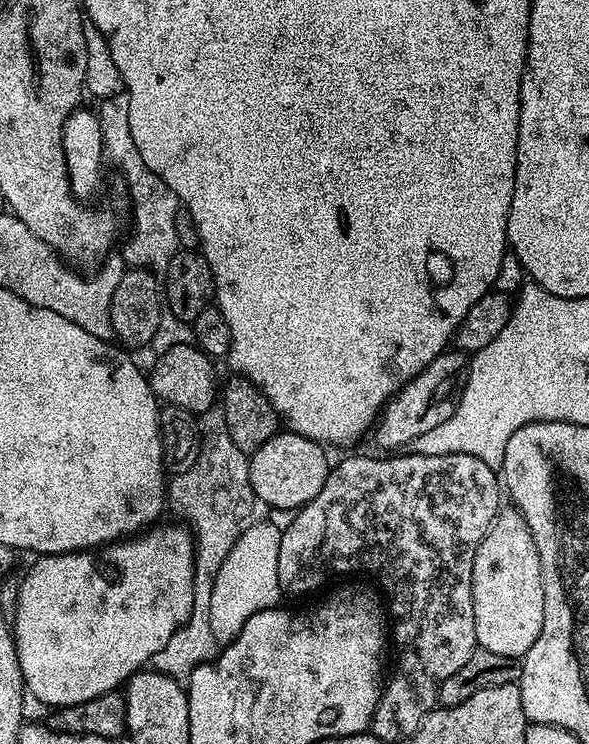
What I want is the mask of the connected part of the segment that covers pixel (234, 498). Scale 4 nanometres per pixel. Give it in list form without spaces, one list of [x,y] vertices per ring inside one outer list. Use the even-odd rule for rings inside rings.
[[[213,406],[205,412],[199,413],[196,428],[200,431],[200,453],[190,466],[190,470],[175,473],[167,481],[166,496],[184,511],[184,516],[189,520],[190,531],[194,537],[196,557],[194,558],[194,604],[192,613],[183,626],[166,642],[158,654],[150,661],[151,667],[157,672],[166,674],[170,678],[187,682],[190,674],[200,664],[206,664],[217,655],[218,645],[214,638],[214,630],[210,630],[210,594],[214,590],[214,578],[218,578],[218,570],[222,570],[222,562],[226,562],[226,554],[238,542],[238,538],[250,526],[261,523],[265,519],[266,506],[254,494],[250,486],[248,474],[249,457],[238,446],[234,446],[234,438],[230,438],[230,430],[226,430],[226,414],[223,407]]]

